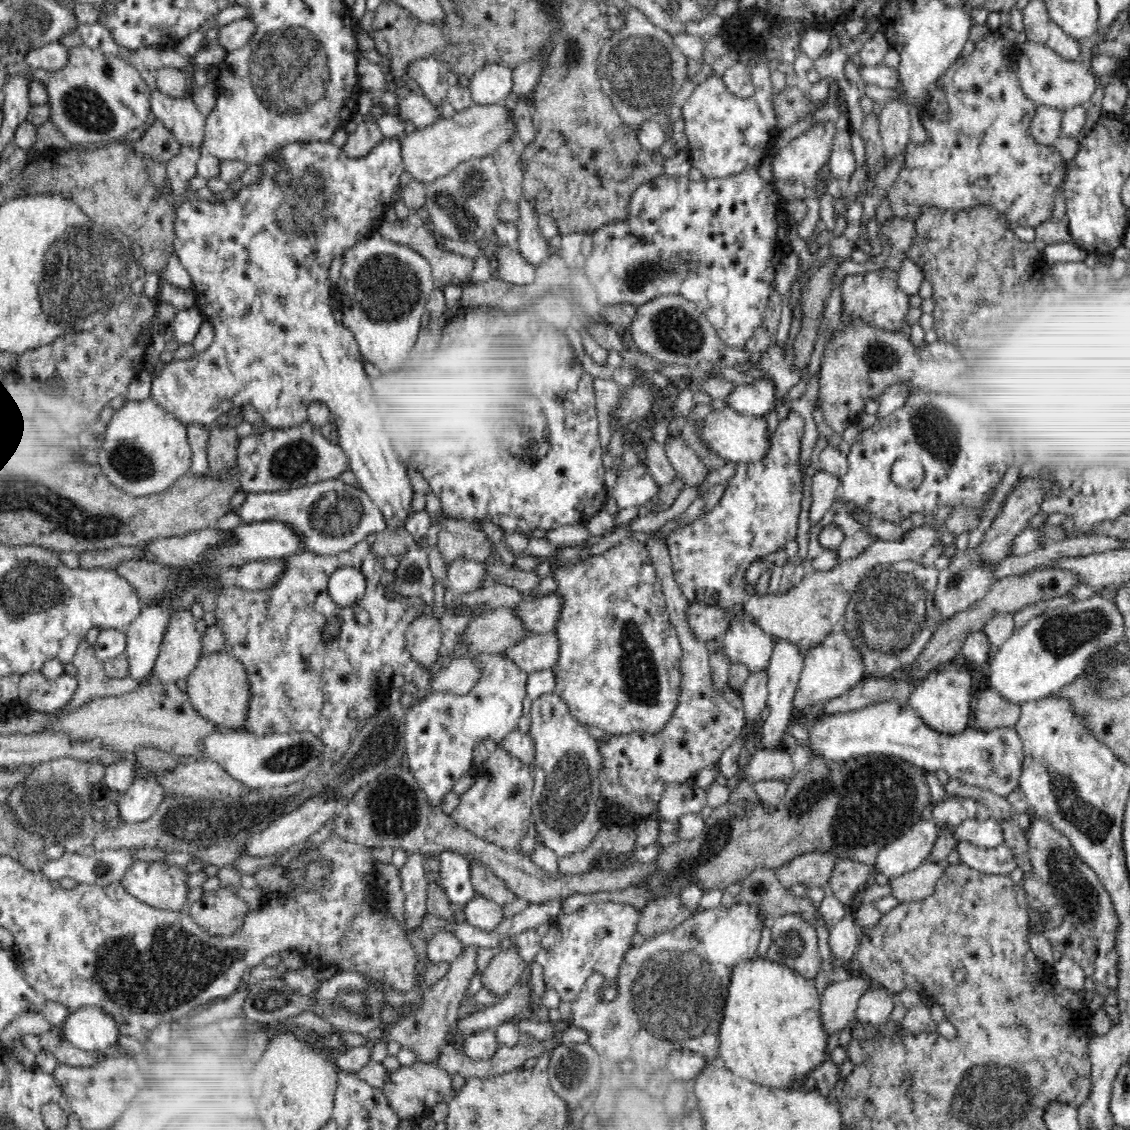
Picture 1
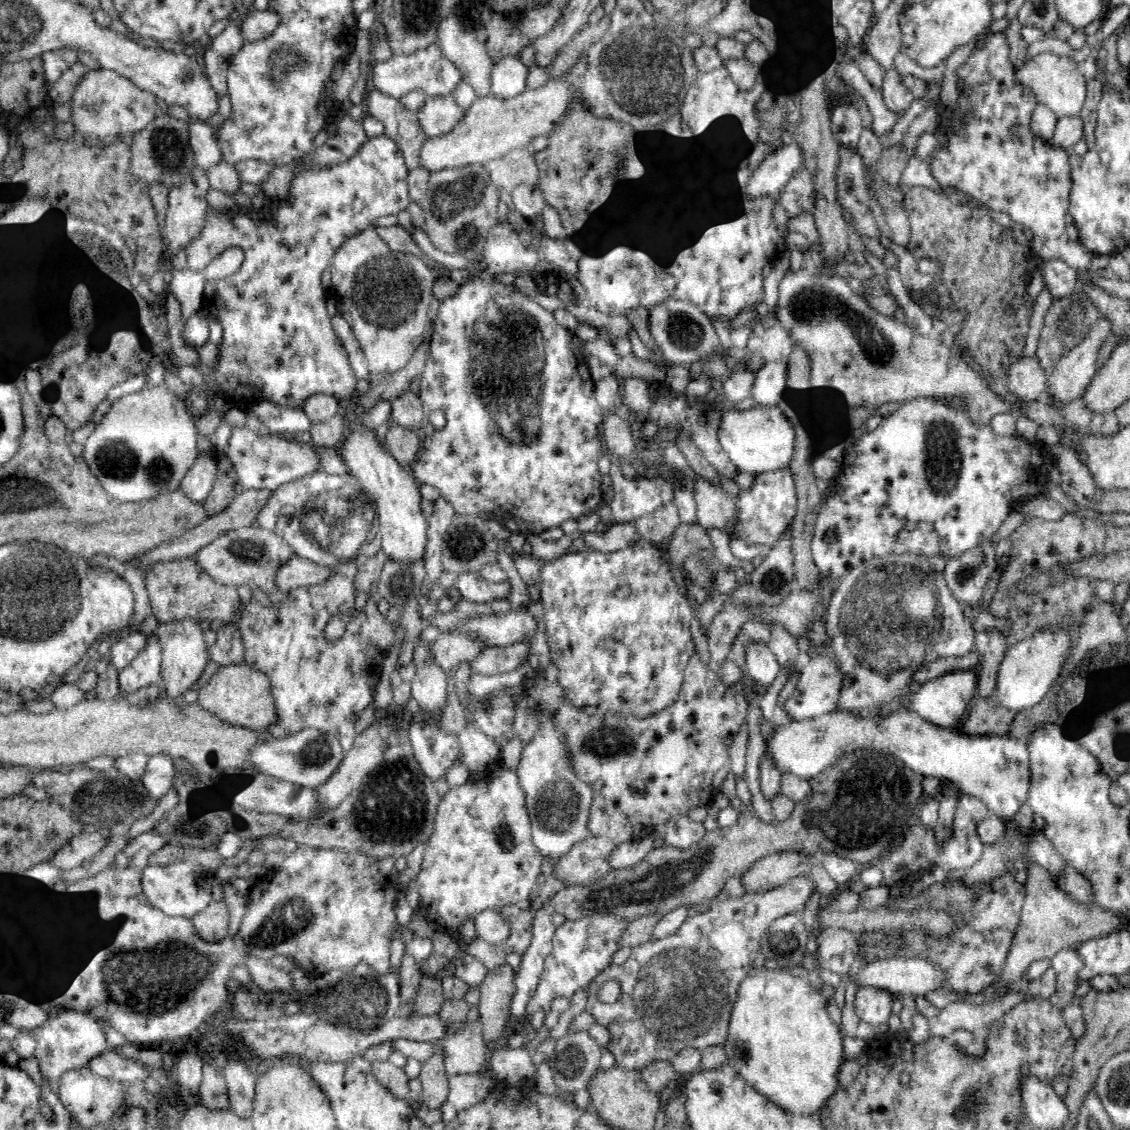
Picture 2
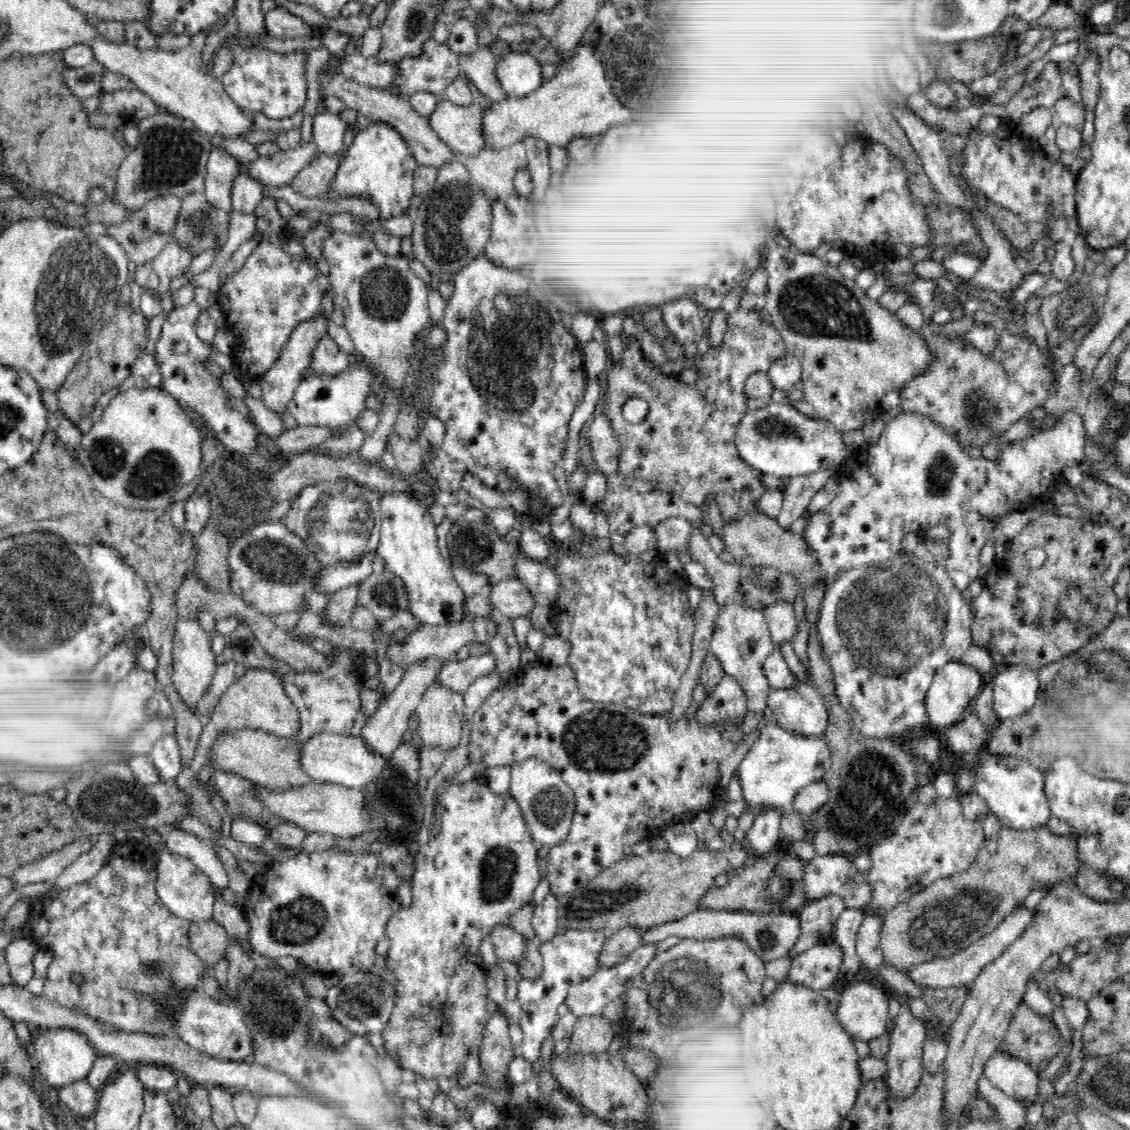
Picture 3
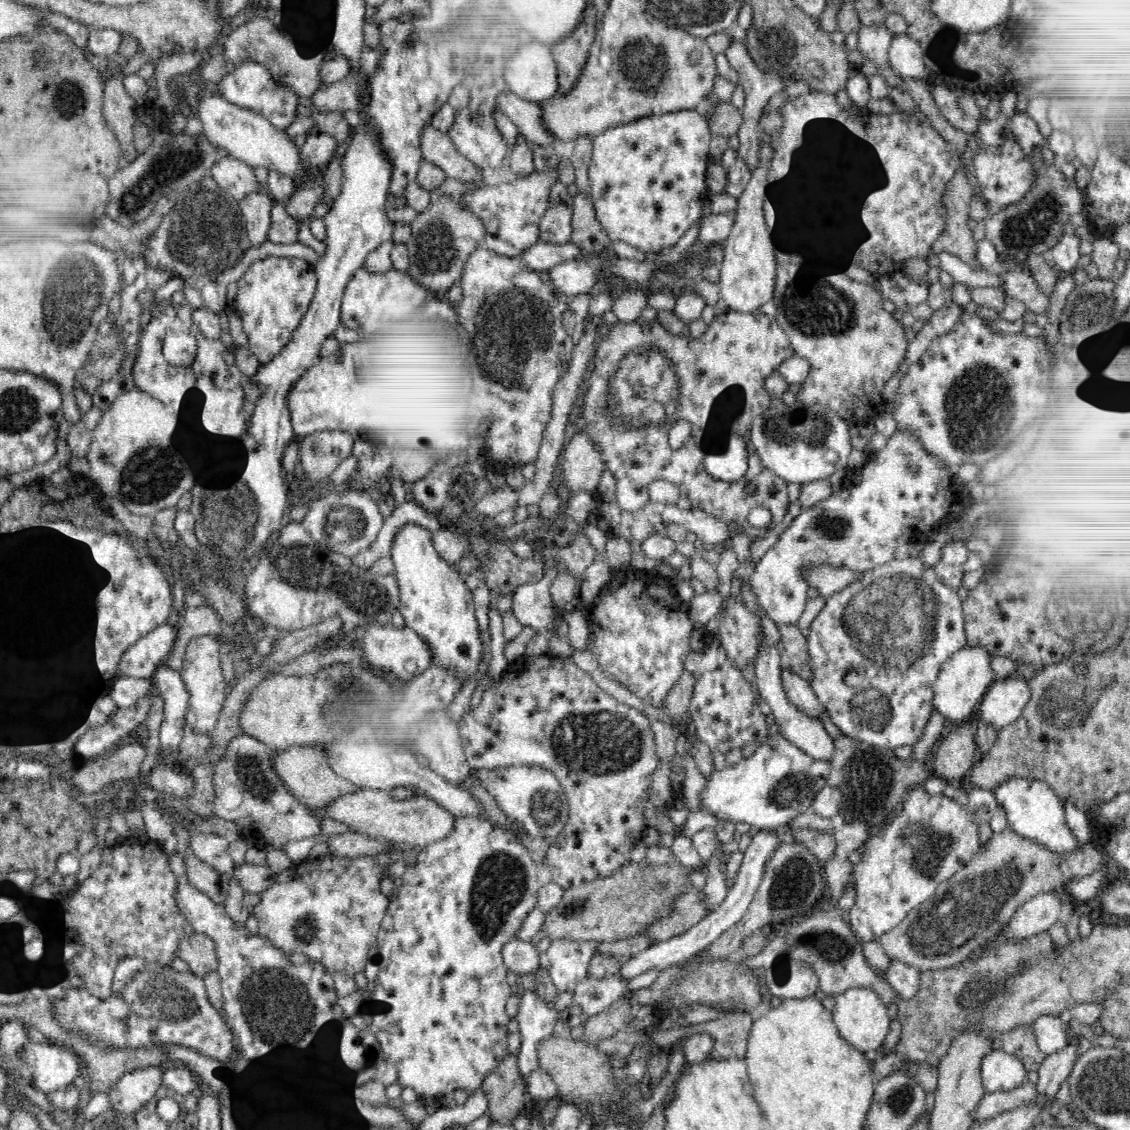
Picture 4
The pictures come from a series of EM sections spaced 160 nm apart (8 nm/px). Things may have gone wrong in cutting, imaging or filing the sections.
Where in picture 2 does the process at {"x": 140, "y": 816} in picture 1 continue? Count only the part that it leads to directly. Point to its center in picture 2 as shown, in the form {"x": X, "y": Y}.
{"x": 160, "y": 773}

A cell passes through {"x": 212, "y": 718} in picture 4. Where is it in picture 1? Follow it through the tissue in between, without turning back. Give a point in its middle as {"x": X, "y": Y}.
{"x": 181, "y": 649}

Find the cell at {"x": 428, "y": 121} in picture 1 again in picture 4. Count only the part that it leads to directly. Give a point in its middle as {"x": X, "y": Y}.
{"x": 475, "y": 133}

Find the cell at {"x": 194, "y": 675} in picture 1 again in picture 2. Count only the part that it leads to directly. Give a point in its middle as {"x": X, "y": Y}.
{"x": 239, "y": 695}

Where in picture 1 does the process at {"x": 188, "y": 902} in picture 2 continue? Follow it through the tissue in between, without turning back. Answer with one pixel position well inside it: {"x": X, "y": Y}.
{"x": 158, "y": 885}

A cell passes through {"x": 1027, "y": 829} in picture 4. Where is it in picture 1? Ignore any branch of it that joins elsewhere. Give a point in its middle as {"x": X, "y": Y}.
{"x": 993, "y": 761}

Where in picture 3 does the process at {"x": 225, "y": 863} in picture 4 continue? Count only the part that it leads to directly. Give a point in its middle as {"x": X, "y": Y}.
{"x": 203, "y": 852}

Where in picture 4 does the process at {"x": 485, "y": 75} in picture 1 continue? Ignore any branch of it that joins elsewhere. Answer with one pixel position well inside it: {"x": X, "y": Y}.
{"x": 532, "y": 74}

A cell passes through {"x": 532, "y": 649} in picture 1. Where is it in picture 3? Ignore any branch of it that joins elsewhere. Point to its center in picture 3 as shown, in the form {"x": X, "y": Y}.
{"x": 457, "y": 676}

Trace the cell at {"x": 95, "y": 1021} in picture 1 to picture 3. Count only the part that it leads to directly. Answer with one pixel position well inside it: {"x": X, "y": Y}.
{"x": 65, "y": 1057}

